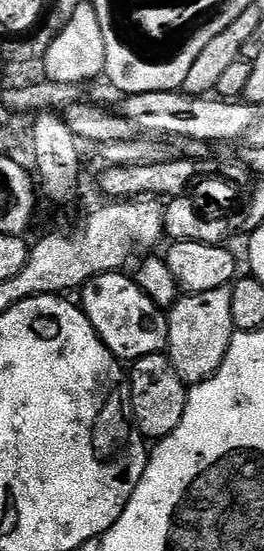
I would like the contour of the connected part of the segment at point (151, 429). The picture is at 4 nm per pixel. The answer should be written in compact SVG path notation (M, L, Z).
M165 352L144 355L133 362L128 369L128 409L135 430L143 438L154 437L153 439L167 437L176 431L184 415L187 392L187 382L182 380Z

